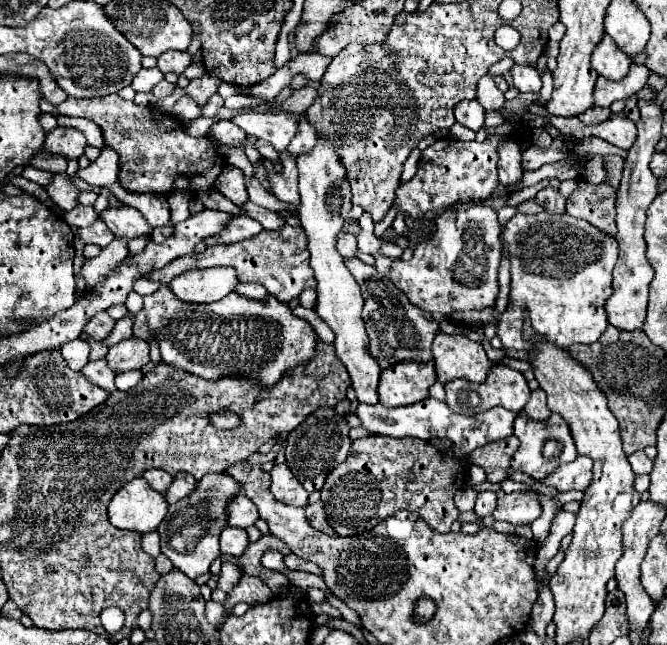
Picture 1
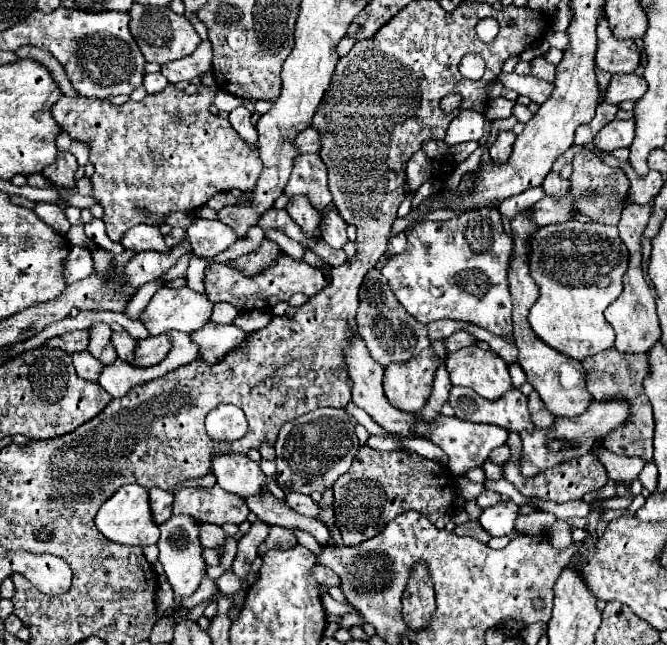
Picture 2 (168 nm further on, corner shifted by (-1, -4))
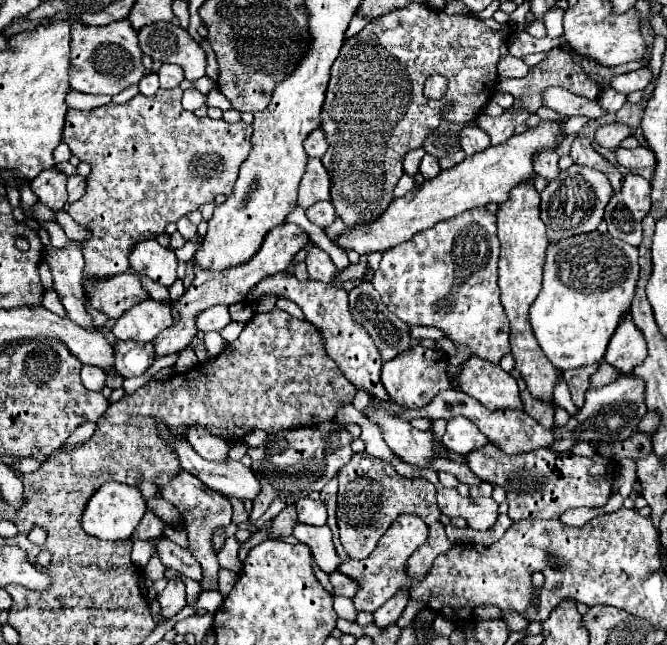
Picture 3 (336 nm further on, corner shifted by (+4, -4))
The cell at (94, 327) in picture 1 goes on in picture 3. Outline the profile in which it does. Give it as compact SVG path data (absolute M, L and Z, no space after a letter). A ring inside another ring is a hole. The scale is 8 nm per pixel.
M118 340L114 344L114 352L116 352L116 370L124 378L142 376L156 358L152 342L138 343L132 340Z

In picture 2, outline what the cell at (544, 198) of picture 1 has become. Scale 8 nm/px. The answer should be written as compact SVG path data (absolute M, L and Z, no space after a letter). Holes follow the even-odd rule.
M557 172L547 174L541 186L545 196L551 196L551 198L565 198L569 194L569 180L563 180Z

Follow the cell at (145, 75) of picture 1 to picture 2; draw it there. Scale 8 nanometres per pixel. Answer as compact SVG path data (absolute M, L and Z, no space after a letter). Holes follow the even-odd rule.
M145 74L143 78L143 88L149 92L149 94L157 94L161 92L169 82L163 78L163 74Z

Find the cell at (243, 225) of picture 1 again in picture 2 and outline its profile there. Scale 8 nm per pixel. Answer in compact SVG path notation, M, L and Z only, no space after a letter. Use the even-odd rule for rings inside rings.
M195 218L187 232L189 232L193 252L201 254L205 258L215 258L217 254L221 254L233 242L239 240L239 238L235 238L235 232L219 220Z

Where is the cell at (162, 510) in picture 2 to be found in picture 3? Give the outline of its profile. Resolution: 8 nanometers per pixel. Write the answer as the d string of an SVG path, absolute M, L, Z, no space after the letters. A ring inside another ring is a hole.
M148 510L142 518L142 522L138 524L138 530L134 530L134 540L158 538L158 536L162 536L162 528L164 528L164 522Z

